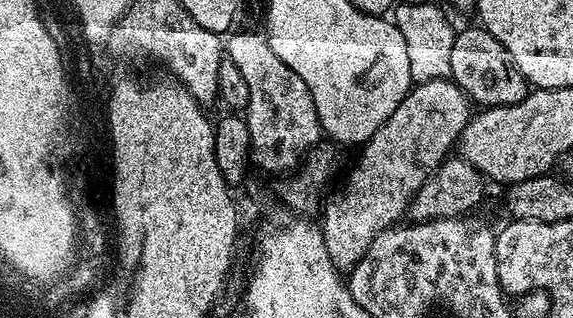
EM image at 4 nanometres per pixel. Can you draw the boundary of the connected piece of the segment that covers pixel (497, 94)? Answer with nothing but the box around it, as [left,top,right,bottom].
[450,27,530,107]

